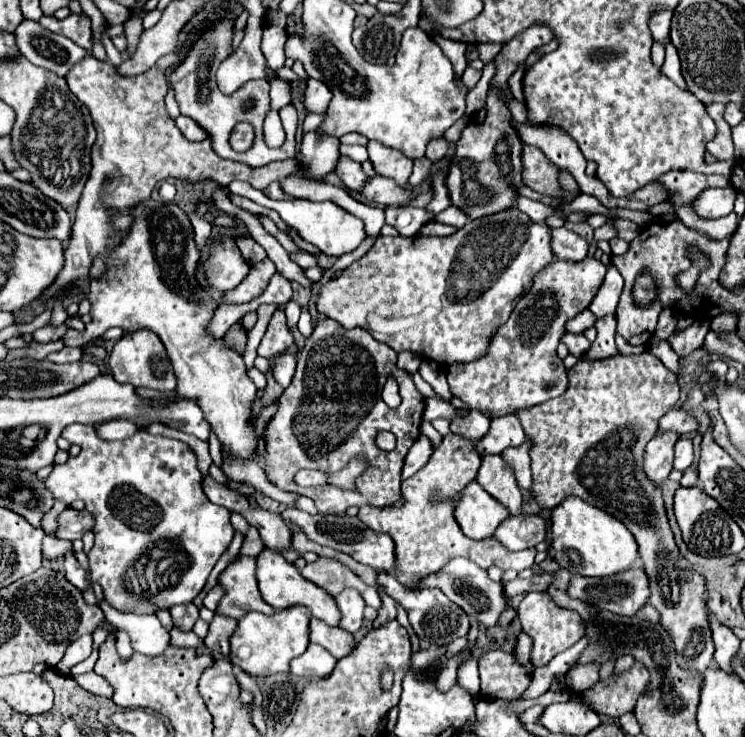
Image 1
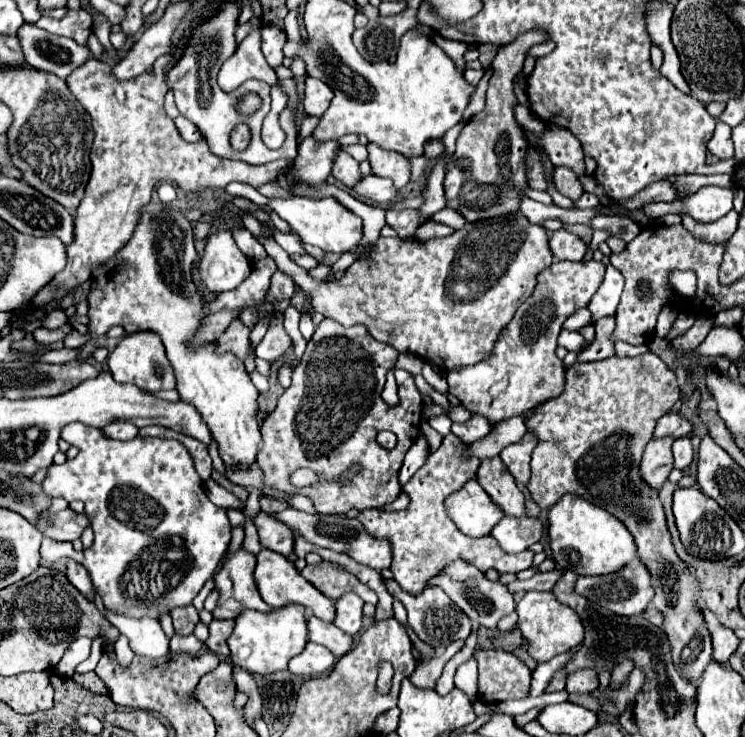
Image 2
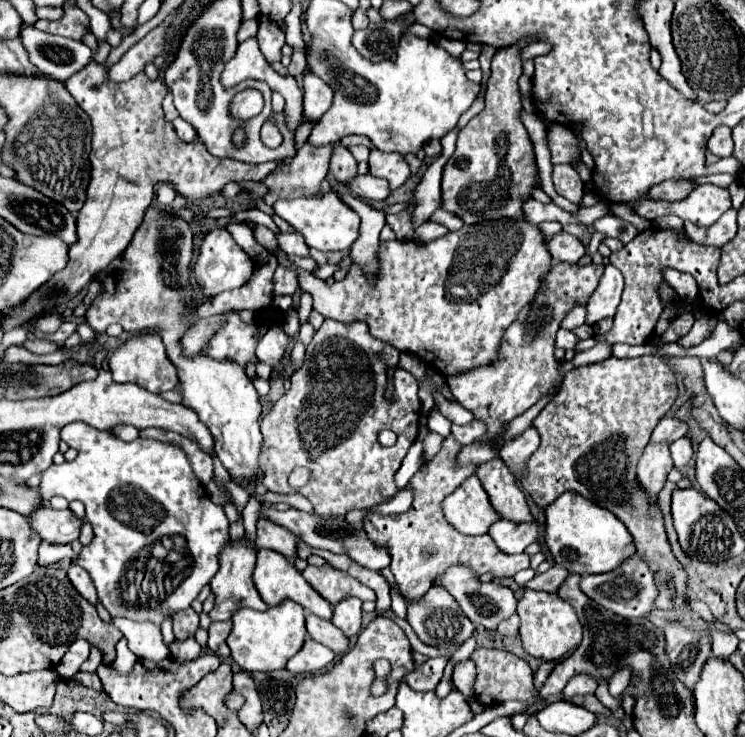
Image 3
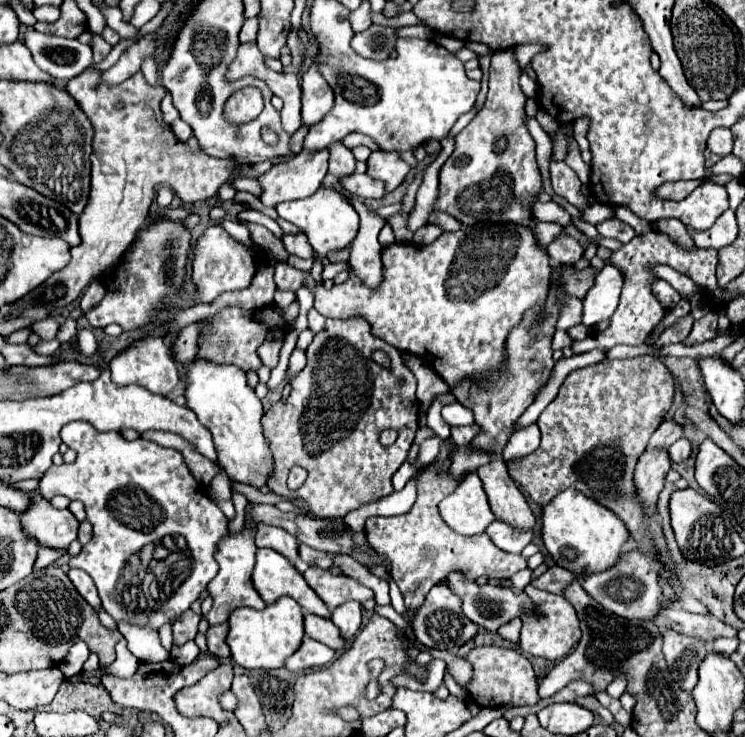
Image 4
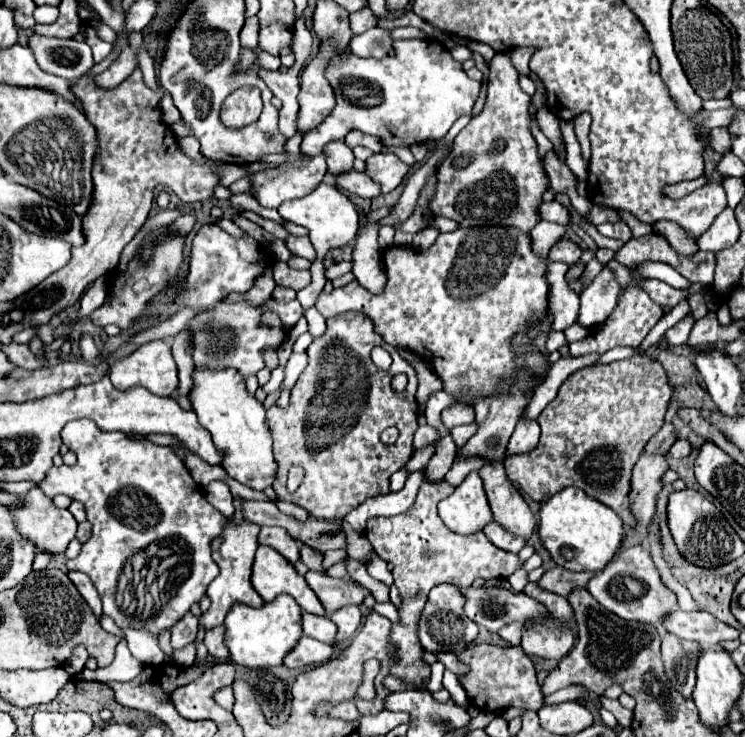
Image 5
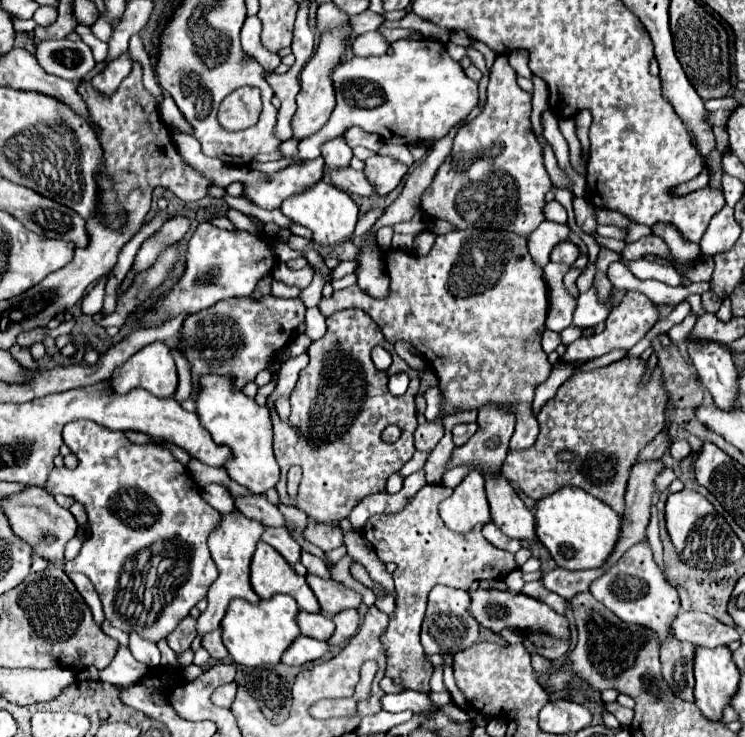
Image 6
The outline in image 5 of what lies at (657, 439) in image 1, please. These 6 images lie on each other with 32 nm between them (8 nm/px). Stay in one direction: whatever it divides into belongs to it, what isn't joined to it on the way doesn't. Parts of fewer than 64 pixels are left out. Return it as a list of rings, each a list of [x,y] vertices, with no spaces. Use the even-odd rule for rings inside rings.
[[[642,454],[632,472],[632,510],[640,516],[640,528],[648,528],[656,514],[656,498],[662,490],[662,476],[668,470],[664,454]]]

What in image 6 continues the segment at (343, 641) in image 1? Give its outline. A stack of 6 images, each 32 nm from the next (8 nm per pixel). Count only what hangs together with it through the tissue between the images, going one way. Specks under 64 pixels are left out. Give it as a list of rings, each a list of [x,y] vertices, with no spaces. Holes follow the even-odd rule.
[[[300,612],[298,616],[298,624],[304,636],[316,638],[316,640],[330,640],[332,632],[334,632],[334,624],[328,616],[324,614],[310,614],[310,612]]]

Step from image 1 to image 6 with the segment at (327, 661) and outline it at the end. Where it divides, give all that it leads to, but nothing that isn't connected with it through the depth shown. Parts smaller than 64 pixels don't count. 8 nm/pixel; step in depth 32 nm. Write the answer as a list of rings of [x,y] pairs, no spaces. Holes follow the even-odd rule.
[[[300,636],[300,640],[296,640],[292,648],[288,648],[282,662],[288,666],[304,666],[308,662],[324,660],[328,654],[330,654],[330,646],[326,642],[312,640],[308,636]]]

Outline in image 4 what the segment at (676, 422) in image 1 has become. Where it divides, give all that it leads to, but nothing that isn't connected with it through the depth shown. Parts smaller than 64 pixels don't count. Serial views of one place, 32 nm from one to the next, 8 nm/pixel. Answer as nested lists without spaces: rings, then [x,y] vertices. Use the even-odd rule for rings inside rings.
[[[664,420],[656,432],[650,436],[650,446],[666,446],[674,444],[678,438],[682,438],[682,426],[674,420]]]

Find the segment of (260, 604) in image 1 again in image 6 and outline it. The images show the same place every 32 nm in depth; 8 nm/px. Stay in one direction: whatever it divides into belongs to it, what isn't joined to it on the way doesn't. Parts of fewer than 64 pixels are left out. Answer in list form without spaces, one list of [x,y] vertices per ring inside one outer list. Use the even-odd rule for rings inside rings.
[[[234,510],[232,514],[224,514],[220,520],[220,528],[216,532],[212,532],[208,546],[210,546],[212,558],[214,558],[220,574],[212,582],[212,586],[208,588],[208,608],[198,618],[198,632],[200,634],[212,632],[212,628],[220,626],[220,622],[228,610],[230,600],[240,598],[240,600],[246,600],[250,604],[260,602],[260,596],[250,586],[250,562],[252,562],[252,554],[256,550],[256,542],[260,540],[262,530],[264,530],[262,524],[256,524],[256,520],[248,520],[238,510]]]

